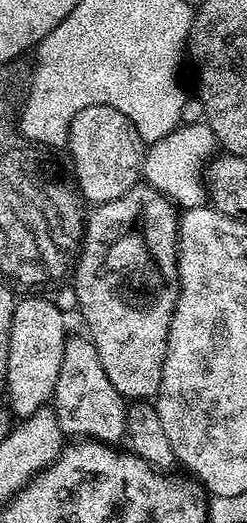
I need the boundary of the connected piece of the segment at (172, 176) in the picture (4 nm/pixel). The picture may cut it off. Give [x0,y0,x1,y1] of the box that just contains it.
[141,122,217,210]

